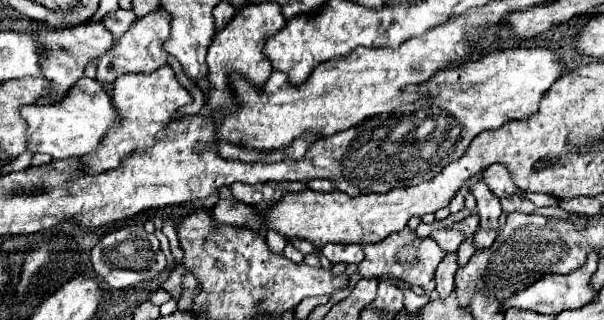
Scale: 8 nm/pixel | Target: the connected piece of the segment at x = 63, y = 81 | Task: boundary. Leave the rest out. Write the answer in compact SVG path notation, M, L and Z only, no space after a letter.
M101 22L69 26L69 28L63 28L63 30L39 26L37 28L37 40L43 48L41 72L49 82L49 92L43 98L39 98L39 102L45 102L45 104L59 102L69 92L69 88L83 76L85 64L89 60L99 58L101 54L105 54L105 50L109 50L113 46L113 36Z

